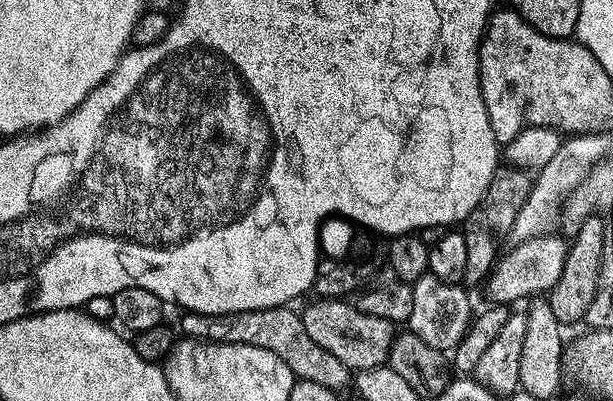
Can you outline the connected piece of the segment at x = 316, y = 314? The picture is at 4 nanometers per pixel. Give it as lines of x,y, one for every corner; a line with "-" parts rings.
315,299
301,316
305,323
305,331
325,351
333,351
341,363
352,371
361,369
378,369
387,365
387,357
391,354
391,345
395,342
397,329
385,319
377,319
377,315
365,315
354,303
347,299

